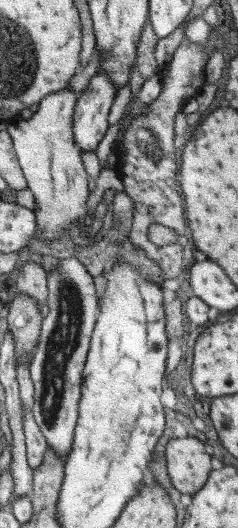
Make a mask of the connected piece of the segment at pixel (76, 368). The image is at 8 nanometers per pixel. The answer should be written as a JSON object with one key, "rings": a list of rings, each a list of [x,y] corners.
{"rings":[[[73,257],[65,258],[65,260],[60,259],[59,266],[48,274],[48,306],[42,325],[42,335],[34,352],[31,365],[33,384],[35,384],[35,404],[32,411],[41,430],[47,437],[49,446],[53,447],[59,456],[70,453],[74,445],[81,409],[80,403],[82,402],[84,370],[90,354],[92,336],[101,312],[95,278],[89,274],[85,264],[83,266],[79,265],[78,260],[79,258]]]}

